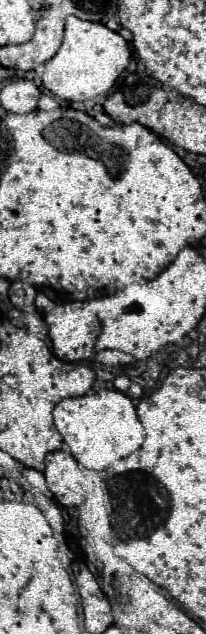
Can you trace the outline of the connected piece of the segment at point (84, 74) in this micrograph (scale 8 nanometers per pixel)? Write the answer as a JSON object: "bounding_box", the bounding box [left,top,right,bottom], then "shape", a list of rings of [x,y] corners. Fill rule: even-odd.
{"bounding_box":[43,16,131,102],"shape":[[[69,16],[59,52],[45,62],[43,86],[61,100],[87,102],[109,92],[131,59],[129,43],[119,32],[109,30],[99,22],[85,22]]]}

